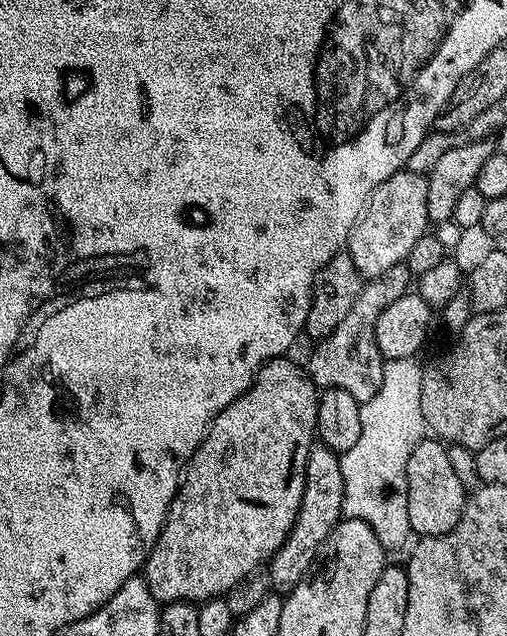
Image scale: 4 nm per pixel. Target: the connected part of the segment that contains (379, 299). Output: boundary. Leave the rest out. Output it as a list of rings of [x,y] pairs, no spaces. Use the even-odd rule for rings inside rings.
[[[404,262],[391,265],[391,269],[379,273],[379,277],[368,280],[362,286],[359,297],[355,297],[355,305],[351,305],[347,312],[347,317],[343,317],[343,321],[339,321],[333,332],[320,340],[314,346],[317,348],[309,355],[307,374],[318,388],[344,389],[360,403],[371,401],[371,397],[379,393],[386,360],[381,358],[379,345],[375,345],[375,321],[379,321],[379,313],[383,313],[387,305],[392,305],[393,302],[399,301],[399,297],[410,294],[414,279],[408,262]]]

